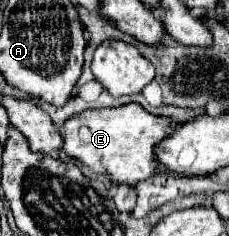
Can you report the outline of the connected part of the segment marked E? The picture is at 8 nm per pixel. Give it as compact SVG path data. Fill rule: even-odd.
M129 103L111 109L83 111L69 117L61 127L63 151L87 165L95 173L107 175L113 183L135 185L157 173L157 159L153 157L153 147L157 141L165 139L175 127L167 117L155 117L147 113L139 103Z

